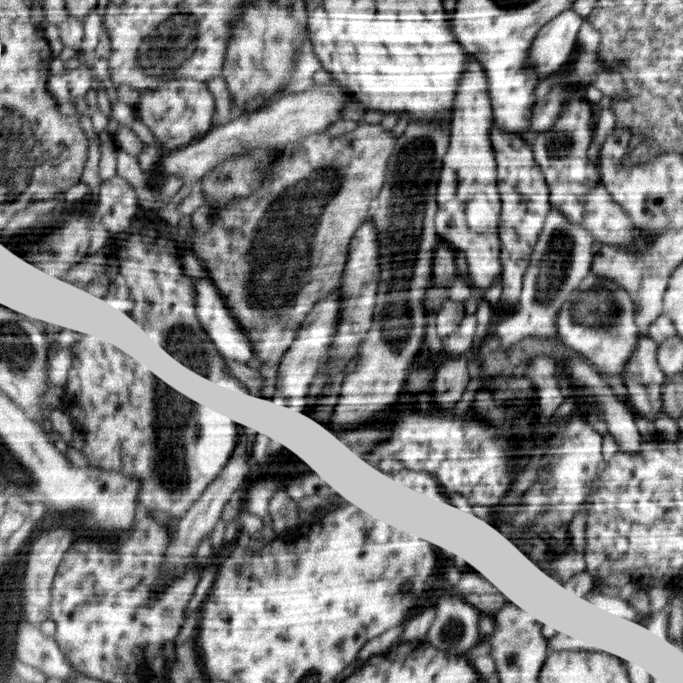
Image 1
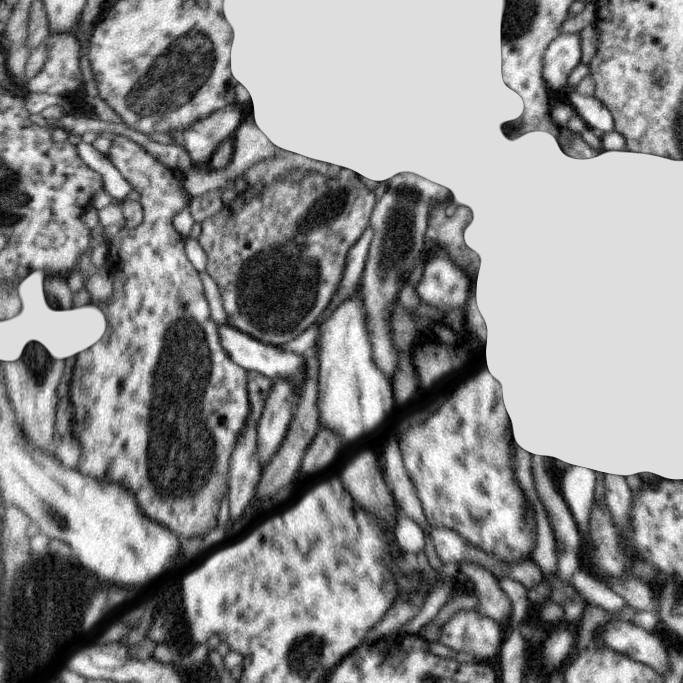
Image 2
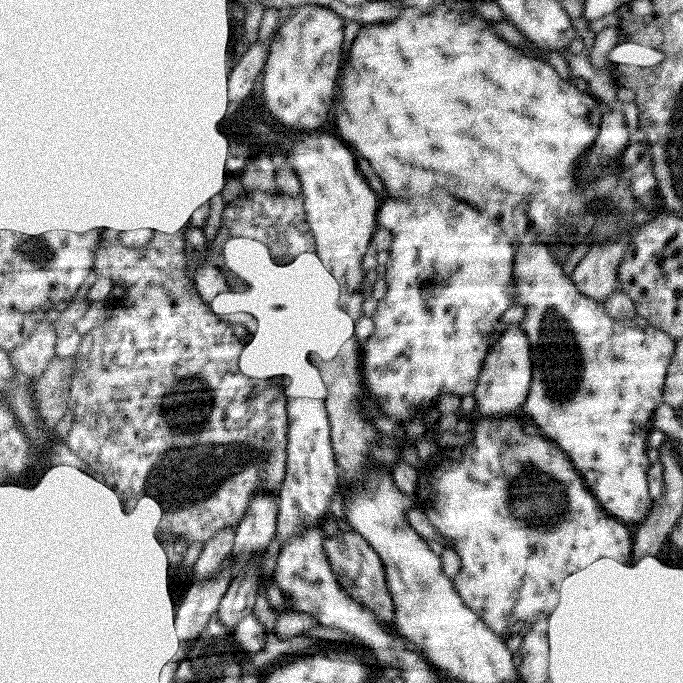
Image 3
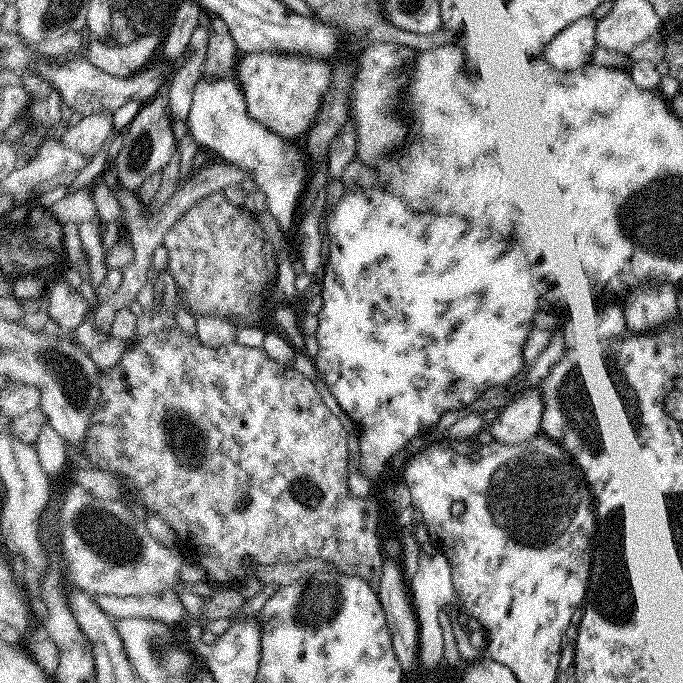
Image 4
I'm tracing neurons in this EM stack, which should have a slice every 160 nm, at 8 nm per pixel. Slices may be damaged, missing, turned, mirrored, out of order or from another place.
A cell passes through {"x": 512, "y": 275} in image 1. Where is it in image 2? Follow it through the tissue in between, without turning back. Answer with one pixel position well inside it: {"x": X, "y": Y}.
{"x": 464, "y": 477}

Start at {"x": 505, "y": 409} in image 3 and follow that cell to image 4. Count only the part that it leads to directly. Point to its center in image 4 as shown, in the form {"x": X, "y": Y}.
{"x": 522, "y": 419}

